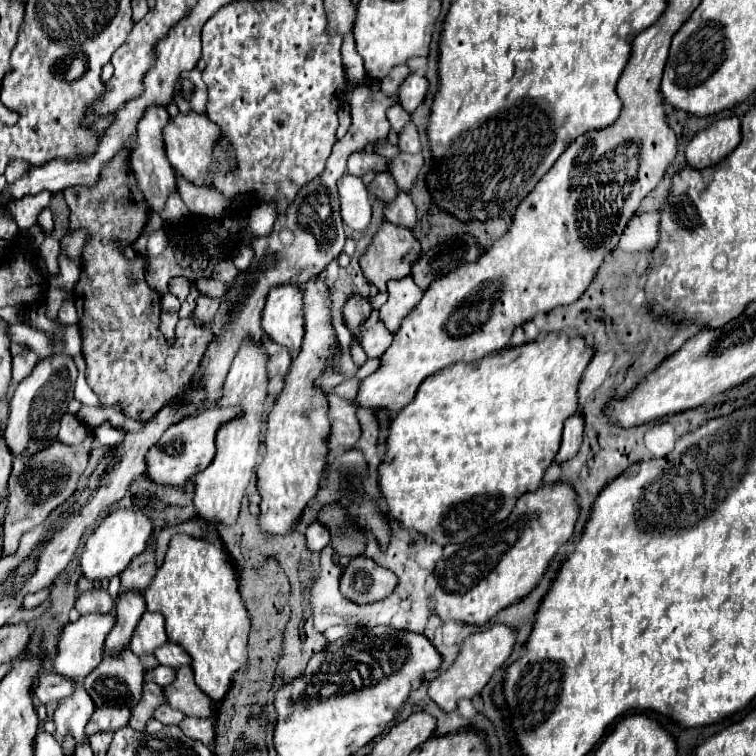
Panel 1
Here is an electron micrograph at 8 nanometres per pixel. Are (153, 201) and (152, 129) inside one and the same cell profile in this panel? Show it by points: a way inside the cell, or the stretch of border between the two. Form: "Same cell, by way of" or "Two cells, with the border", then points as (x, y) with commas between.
Same cell, by way of (163, 196)

